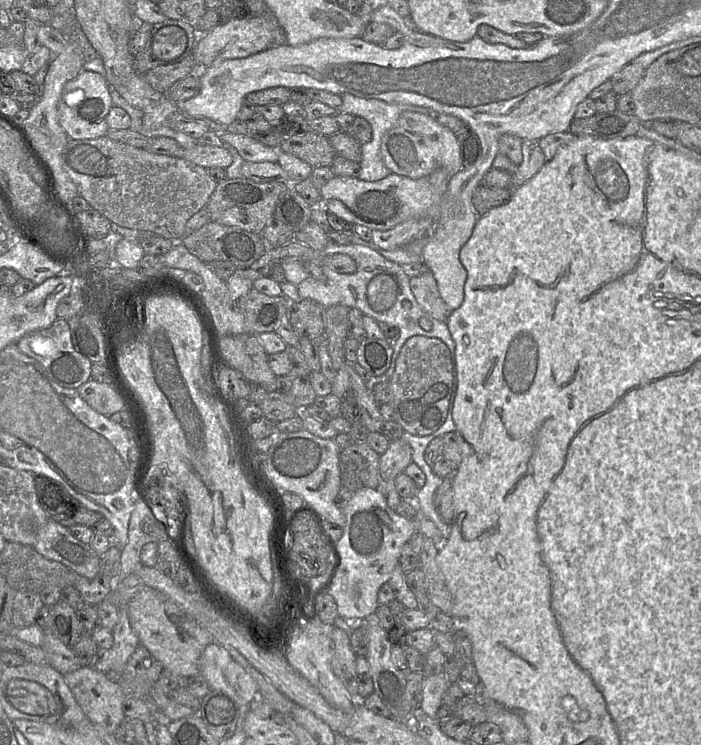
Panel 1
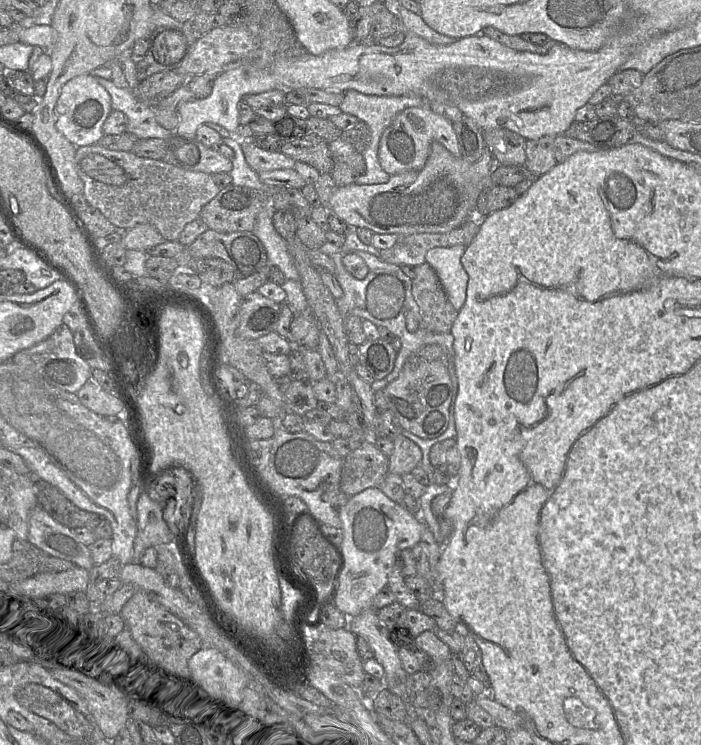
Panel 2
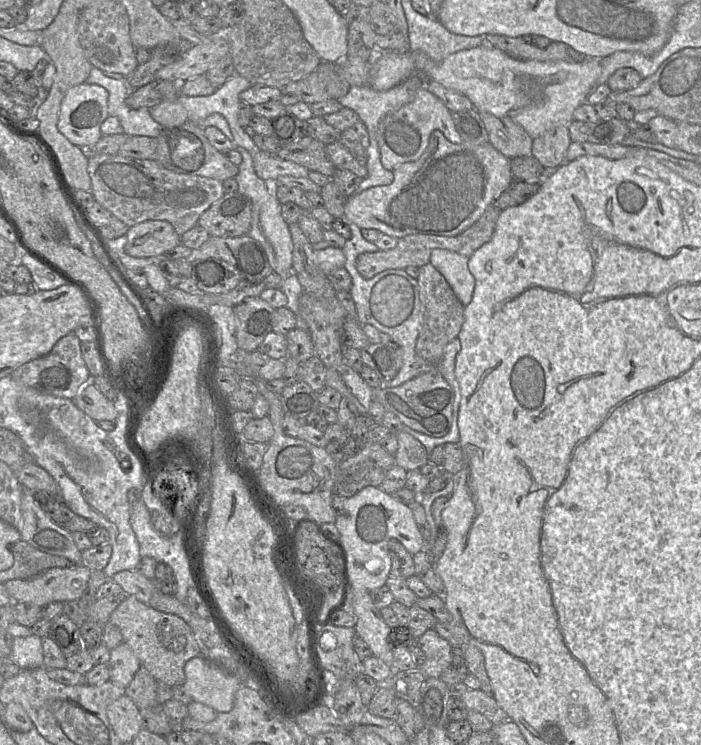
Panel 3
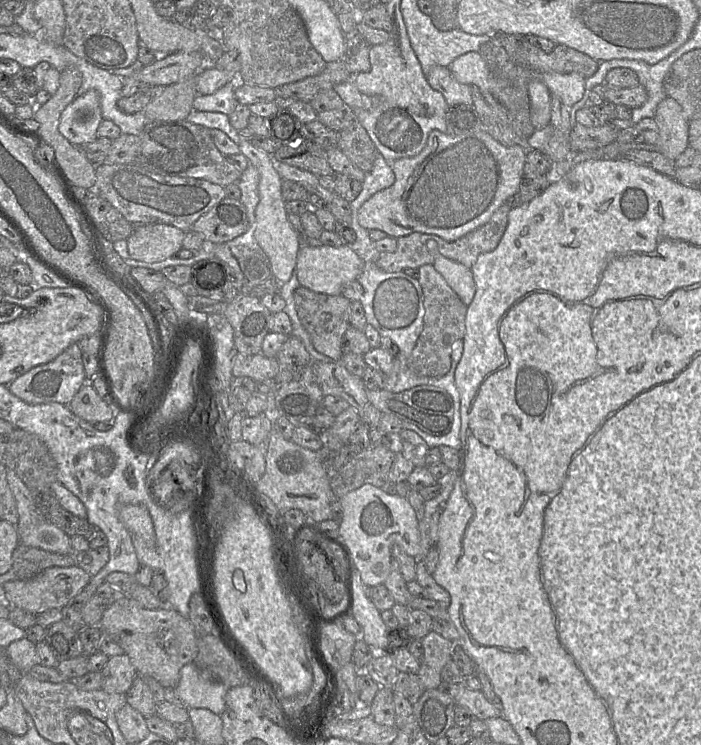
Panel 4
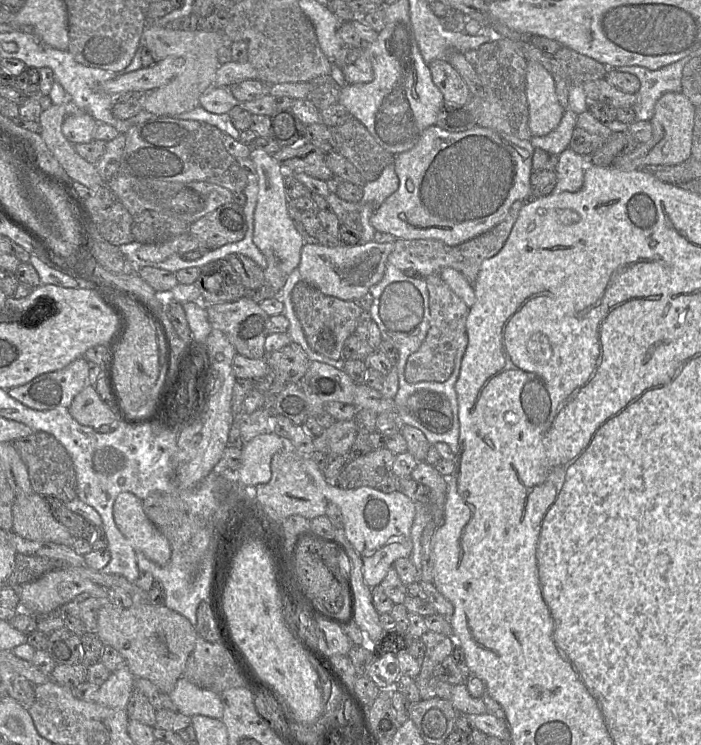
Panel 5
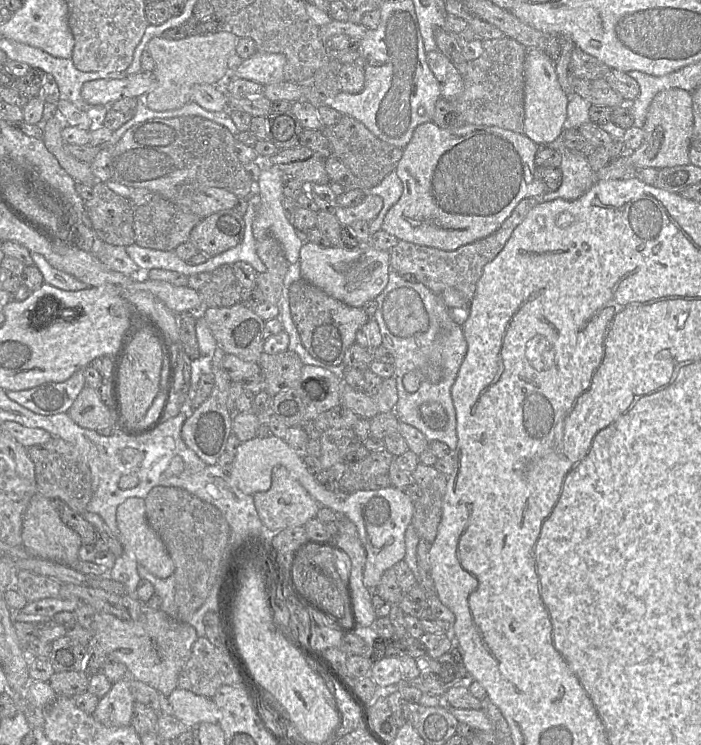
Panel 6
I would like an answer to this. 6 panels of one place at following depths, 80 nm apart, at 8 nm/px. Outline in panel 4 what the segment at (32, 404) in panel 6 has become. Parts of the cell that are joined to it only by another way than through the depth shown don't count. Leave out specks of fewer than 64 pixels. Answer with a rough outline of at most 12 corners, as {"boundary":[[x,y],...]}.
{"boundary":[[71,344],[8,384],[30,404],[68,405],[86,382]]}

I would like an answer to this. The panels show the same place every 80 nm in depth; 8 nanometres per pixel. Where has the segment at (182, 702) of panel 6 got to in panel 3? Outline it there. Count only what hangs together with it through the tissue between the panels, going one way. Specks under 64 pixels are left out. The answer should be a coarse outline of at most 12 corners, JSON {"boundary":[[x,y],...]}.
{"boundary":[[202,656],[184,666],[185,693],[218,713],[242,683]]}

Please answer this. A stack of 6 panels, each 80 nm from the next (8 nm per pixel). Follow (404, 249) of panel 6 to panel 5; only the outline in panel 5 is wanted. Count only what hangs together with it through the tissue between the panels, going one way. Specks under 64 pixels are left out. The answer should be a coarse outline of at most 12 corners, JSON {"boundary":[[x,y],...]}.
{"boundary":[[515,201],[500,223],[456,246],[397,239],[387,263],[422,278],[443,268],[474,288],[482,262],[502,249],[521,208]]}

